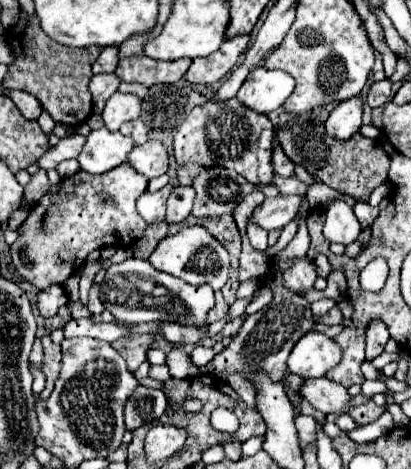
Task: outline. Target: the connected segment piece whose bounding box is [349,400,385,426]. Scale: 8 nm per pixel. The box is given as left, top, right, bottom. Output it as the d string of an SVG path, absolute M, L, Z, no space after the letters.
M369 400L369 402L361 404L361 406L351 408L351 410L349 410L349 416L355 420L355 424L365 426L365 424L369 424L369 422L377 420L383 412L385 412L385 408L379 408L373 400Z

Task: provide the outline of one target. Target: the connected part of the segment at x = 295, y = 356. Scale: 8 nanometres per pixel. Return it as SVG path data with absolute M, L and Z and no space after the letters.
M321 332L305 334L289 354L289 372L301 378L321 378L341 362L341 346Z

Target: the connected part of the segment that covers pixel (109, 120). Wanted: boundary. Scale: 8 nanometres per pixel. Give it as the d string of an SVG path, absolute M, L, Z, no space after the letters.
M115 92L103 110L103 120L105 120L105 128L109 128L111 132L119 130L119 126L123 122L135 120L141 116L141 98L137 98L135 94L123 94L123 92Z

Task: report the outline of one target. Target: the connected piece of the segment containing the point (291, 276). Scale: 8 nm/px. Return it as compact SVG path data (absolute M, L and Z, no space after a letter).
M307 256L305 258L295 258L293 266L285 270L285 286L293 292L313 288L315 278L317 278L315 264Z

